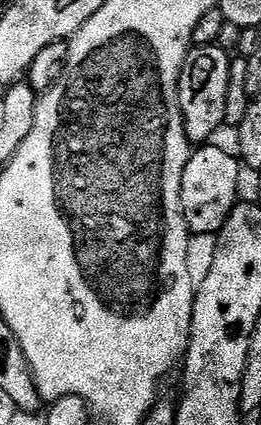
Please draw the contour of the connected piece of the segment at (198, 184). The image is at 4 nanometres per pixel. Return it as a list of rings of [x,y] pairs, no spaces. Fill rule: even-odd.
[[[199,146],[192,151],[185,166],[185,174],[181,178],[181,210],[187,219],[188,228],[196,237],[207,236],[210,232],[222,232],[229,214],[240,199],[240,161],[234,155],[231,157],[223,148],[211,147]]]

